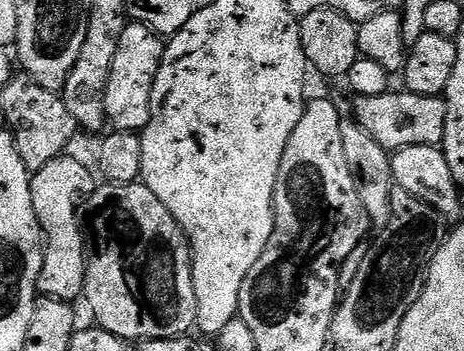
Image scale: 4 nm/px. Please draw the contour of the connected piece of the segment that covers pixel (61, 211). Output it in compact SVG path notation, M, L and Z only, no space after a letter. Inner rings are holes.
M60 155L58 157L54 157L53 160L45 162L44 165L38 166L34 170L33 176L31 178L31 194L33 195L33 211L37 211L37 219L41 223L41 227L43 228L43 236L45 238L45 244L43 247L43 266L41 267L41 271L39 272L39 284L37 286L38 292L45 297L52 297L53 299L61 299L62 301L69 301L72 303L78 302L84 296L83 288L85 287L85 275L87 274L87 259L89 256L88 250L83 250L83 233L85 237L85 229L79 226L79 216L84 216L85 213L85 202L95 194L95 190L97 188L97 177L94 172L91 173L86 169L85 166L82 165L81 162L78 161L75 157L67 157L68 155Z

